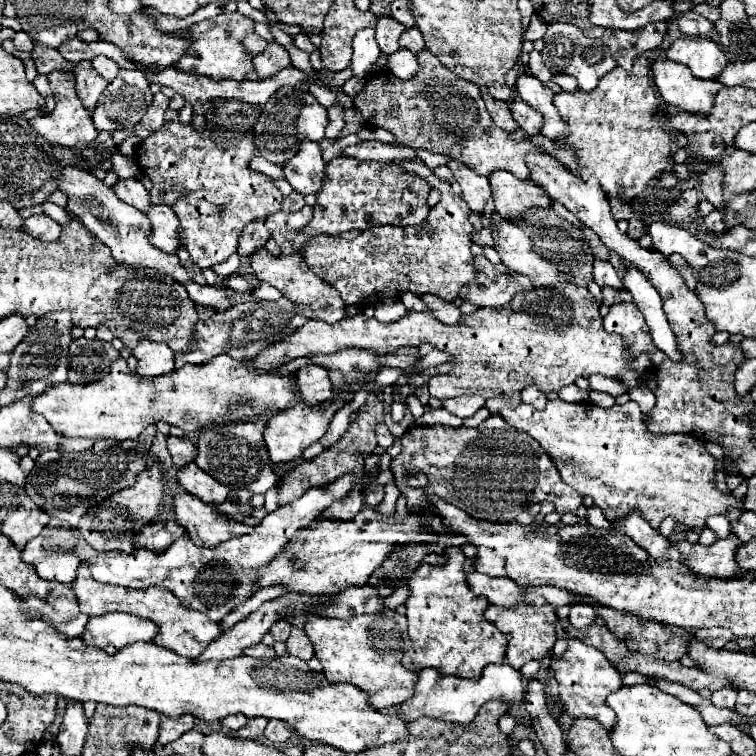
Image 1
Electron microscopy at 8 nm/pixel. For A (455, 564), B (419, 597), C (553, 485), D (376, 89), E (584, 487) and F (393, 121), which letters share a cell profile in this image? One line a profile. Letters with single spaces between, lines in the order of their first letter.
A B
C
D F
E

